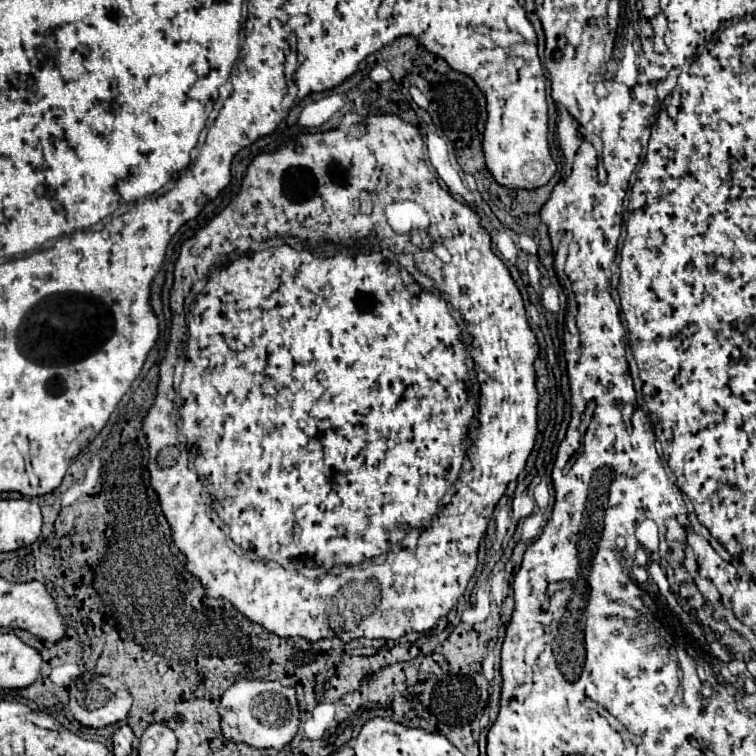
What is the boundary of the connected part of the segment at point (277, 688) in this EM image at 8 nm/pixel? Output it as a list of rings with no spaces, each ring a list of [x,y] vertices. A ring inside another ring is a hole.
[[[243,680],[233,684],[219,702],[221,730],[231,742],[243,742],[255,748],[275,748],[281,750],[289,744],[299,726],[299,706],[295,700],[295,690],[281,686],[279,682],[265,680]]]

